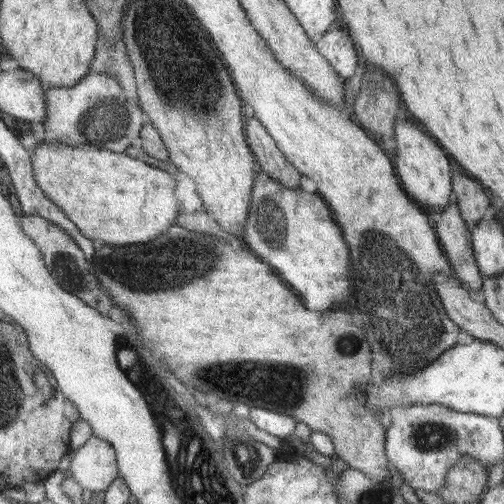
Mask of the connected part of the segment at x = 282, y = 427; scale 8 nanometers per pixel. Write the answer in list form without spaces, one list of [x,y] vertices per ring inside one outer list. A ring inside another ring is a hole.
[[[249,408],[249,420],[259,430],[263,430],[275,438],[281,438],[281,440],[291,438],[295,424],[297,424],[297,420],[293,420],[291,416],[281,414],[281,412],[271,412],[265,408]]]

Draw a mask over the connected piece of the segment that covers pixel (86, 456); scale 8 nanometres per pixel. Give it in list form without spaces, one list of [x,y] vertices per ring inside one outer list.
[[[93,436],[83,448],[71,450],[71,480],[79,482],[85,492],[107,492],[121,476],[117,450],[107,440]]]

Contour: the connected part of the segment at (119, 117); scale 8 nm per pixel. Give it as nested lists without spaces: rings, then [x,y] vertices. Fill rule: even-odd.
[[[91,72],[81,84],[73,88],[51,88],[47,90],[47,120],[45,120],[45,140],[47,144],[61,142],[67,146],[101,146],[117,154],[125,154],[129,146],[139,144],[141,130],[151,124],[145,110],[131,104],[129,94],[119,86],[117,78],[107,74]]]

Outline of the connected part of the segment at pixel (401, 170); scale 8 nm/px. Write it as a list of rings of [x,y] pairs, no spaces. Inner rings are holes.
[[[393,120],[393,138],[395,138],[395,146],[397,146],[393,166],[397,168],[397,178],[401,180],[401,188],[413,200],[417,200],[417,204],[427,208],[427,212],[445,210],[449,206],[453,178],[451,178],[449,162],[447,162],[443,148],[409,120]]]

